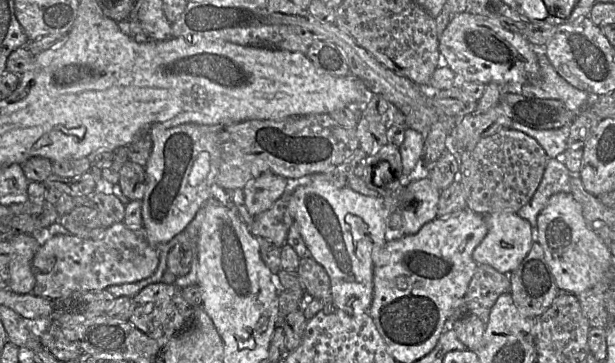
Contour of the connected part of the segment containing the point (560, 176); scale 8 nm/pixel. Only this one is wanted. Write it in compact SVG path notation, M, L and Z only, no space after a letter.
M549 158L542 180L531 200L517 214L531 224L532 240L538 241L537 217L547 205L550 197L559 192L571 192L571 173L563 158Z

